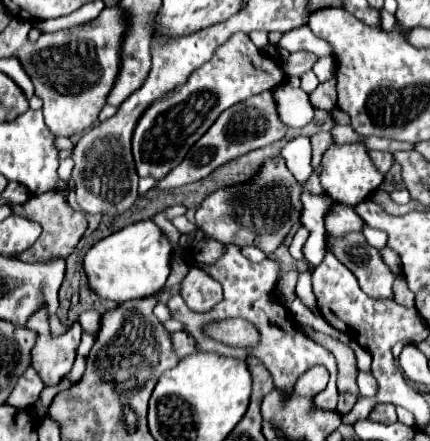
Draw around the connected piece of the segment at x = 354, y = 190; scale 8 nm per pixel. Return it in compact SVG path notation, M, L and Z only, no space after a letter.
M361 142L332 144L323 154L321 165L323 171L319 177L325 194L335 202L344 202L344 204L358 204L360 200L366 200L382 184L382 178L384 178L370 162L369 151Z

